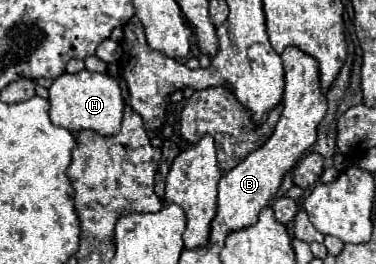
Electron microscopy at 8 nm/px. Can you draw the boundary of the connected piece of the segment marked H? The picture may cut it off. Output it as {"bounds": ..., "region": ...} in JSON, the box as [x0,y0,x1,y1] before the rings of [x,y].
{"bounds":[49,70,125,136],"region":[[[81,70],[77,74],[61,74],[53,80],[53,86],[49,88],[49,102],[51,122],[69,132],[95,130],[101,136],[113,136],[121,130],[125,102],[117,80],[107,74],[97,74],[89,70]]]}

